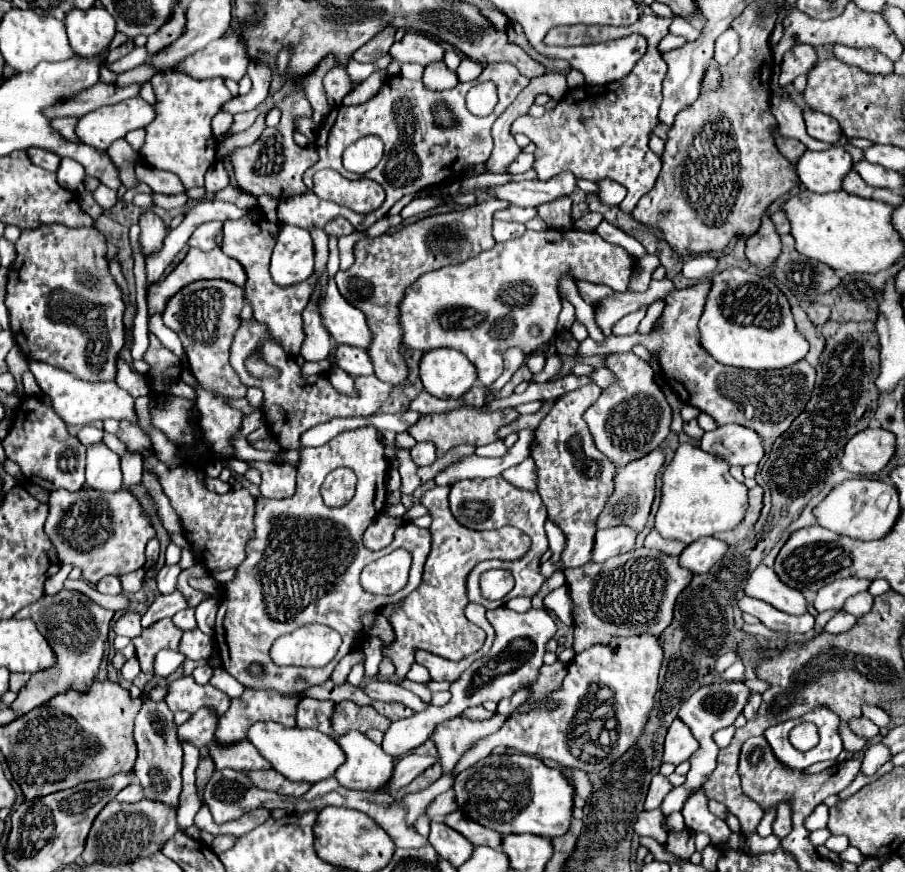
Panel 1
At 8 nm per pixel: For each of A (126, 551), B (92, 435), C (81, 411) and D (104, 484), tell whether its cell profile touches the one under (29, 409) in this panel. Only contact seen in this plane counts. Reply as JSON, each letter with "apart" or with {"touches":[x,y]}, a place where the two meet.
{"A":{"touches":[68,489]},"B":{"touches":[79,442]},"C":{"touches":[58,415]},"D":{"touches":[85,464]}}

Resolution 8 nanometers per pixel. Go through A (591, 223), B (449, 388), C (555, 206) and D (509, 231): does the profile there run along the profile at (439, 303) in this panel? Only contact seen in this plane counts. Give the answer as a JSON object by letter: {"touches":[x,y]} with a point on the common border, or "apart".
{"A":{"touches":[583,230]},"B":{"touches":[462,354]},"C":{"touches":[558,229]},"D":{"touches":[511,239]}}

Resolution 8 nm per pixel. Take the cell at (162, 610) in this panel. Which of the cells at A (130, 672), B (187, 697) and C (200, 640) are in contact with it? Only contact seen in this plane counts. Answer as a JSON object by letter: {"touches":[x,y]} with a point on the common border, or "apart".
{"A":"apart","B":"apart","C":"apart"}

